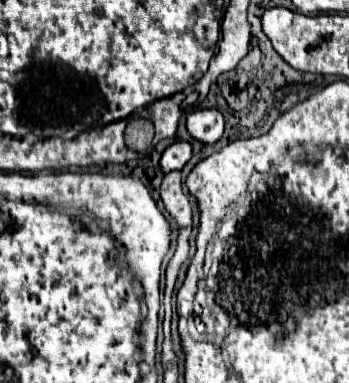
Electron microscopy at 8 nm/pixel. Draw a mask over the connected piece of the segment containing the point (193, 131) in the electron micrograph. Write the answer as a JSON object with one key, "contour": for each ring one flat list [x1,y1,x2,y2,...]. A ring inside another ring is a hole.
{"contour":[[196,110,186,118,190,136,204,144,216,144,224,132,224,118,218,110]]}

